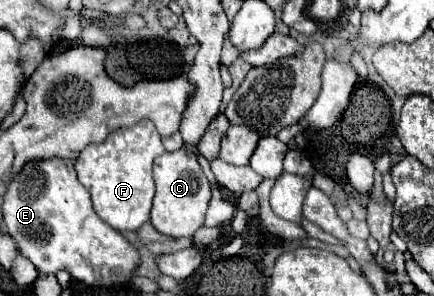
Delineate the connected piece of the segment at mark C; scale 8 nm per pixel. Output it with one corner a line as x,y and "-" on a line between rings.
179,148
175,152
165,152
155,158
153,178
157,186
151,208
153,226
165,236
175,236
175,238
193,236
203,226
207,202
211,198
209,182
197,164
197,158
185,148

